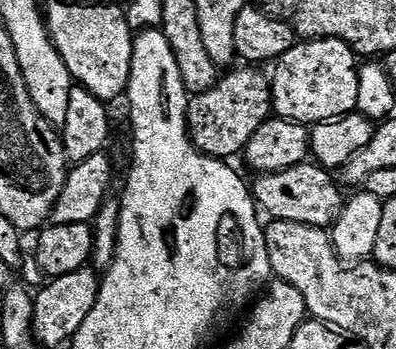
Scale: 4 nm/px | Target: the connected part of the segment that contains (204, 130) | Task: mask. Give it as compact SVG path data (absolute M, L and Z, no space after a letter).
M240 66L237 72L228 72L217 79L216 84L205 92L197 92L188 102L188 137L199 152L205 152L216 160L227 161L228 156L239 157L244 148L254 138L258 126L262 126L273 115L272 111L272 82L267 75L264 76L259 67Z

